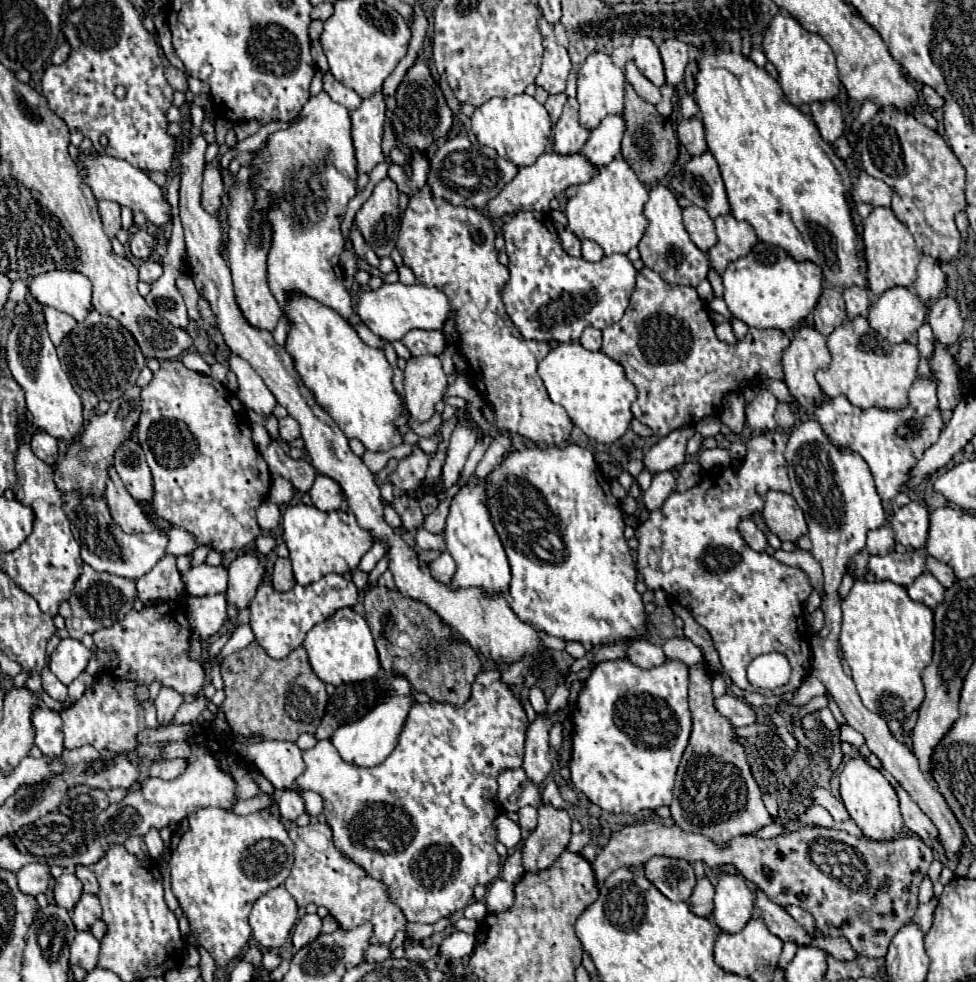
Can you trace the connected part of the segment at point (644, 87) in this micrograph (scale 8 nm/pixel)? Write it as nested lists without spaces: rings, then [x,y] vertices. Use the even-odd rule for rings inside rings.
[[[632,61],[626,65],[626,79],[634,85],[636,93],[638,93],[642,99],[646,99],[646,101],[650,101],[650,103],[660,103],[660,101],[662,101],[660,87],[656,87],[654,83],[650,83],[650,81],[638,71],[638,67],[636,67]]]

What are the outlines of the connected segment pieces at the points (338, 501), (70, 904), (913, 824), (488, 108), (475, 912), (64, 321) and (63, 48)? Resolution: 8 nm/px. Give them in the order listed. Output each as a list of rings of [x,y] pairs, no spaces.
[[[326,475],[316,477],[316,481],[310,489],[310,497],[312,497],[312,503],[324,513],[338,511],[342,505],[342,499],[344,499],[340,485],[334,479],[328,479]]]
[[[64,873],[54,883],[54,899],[56,905],[72,911],[82,895],[82,883],[74,873]]]
[[[898,785],[896,787],[896,793],[898,793],[898,799],[900,799],[900,811],[902,811],[902,817],[904,817],[904,823],[906,827],[916,833],[924,843],[930,845],[932,841],[932,835],[936,837],[938,831],[936,827],[932,825],[932,821],[920,811],[920,807],[912,801],[912,797]]]
[[[522,93],[512,99],[490,99],[482,103],[472,115],[472,131],[480,145],[496,149],[502,159],[508,159],[518,167],[526,167],[546,151],[548,139],[552,137],[552,121],[544,105]]]
[[[474,901],[464,909],[464,917],[468,919],[476,919],[482,921],[486,917],[486,903],[484,901]]]
[[[44,307],[44,315],[46,315],[46,325],[48,325],[48,333],[54,345],[60,345],[60,341],[76,327],[76,319],[56,311],[52,307]]]
[[[65,41],[64,43],[58,45],[55,51],[53,52],[51,56],[51,63],[53,65],[62,64],[68,59],[70,52],[71,47],[69,43]]]

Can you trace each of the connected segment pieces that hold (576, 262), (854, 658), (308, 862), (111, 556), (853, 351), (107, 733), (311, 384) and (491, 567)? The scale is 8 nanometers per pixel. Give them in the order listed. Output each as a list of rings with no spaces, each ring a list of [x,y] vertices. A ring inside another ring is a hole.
[[[520,211],[504,223],[510,281],[504,287],[504,305],[524,339],[578,341],[586,327],[606,329],[622,319],[634,291],[636,269],[626,255],[610,255],[598,263],[570,257],[556,235],[548,213]]]
[[[856,579],[850,593],[842,599],[842,633],[840,647],[846,663],[852,669],[852,679],[856,683],[862,703],[884,721],[898,719],[904,723],[912,711],[924,701],[924,685],[920,679],[922,669],[932,661],[932,609],[924,603],[916,603],[908,597],[902,585],[892,581],[864,581]]]
[[[310,823],[306,827],[290,827],[290,839],[294,843],[294,867],[284,883],[288,893],[296,899],[298,907],[308,903],[322,905],[344,929],[358,927],[360,923],[370,921],[374,925],[372,945],[388,945],[396,931],[406,933],[404,913],[390,901],[390,895],[378,879],[372,879],[358,863],[352,863],[346,855],[340,855],[332,843],[332,831],[326,823]],[[328,845],[328,849],[326,849]]]
[[[80,491],[64,495],[64,511],[72,523],[72,533],[82,547],[82,559],[94,571],[106,571],[110,575],[120,575],[126,579],[138,579],[148,573],[166,555],[168,535],[164,531],[150,533],[124,533],[110,517],[104,499],[84,497]]]
[[[854,317],[852,321],[844,321],[844,325],[836,327],[828,335],[828,349],[832,355],[832,363],[828,369],[820,369],[816,373],[816,379],[824,391],[826,397],[846,395],[852,405],[868,409],[868,407],[884,407],[884,409],[902,409],[908,405],[908,391],[916,379],[916,369],[920,361],[920,353],[916,345],[912,343],[888,343],[878,331],[872,331],[866,317]]]
[[[166,599],[166,601],[154,603],[154,605],[146,605],[146,607],[142,607],[142,611],[134,611],[134,609],[132,609],[132,611],[128,611],[128,615],[126,615],[120,623],[114,623],[112,627],[104,627],[104,629],[92,633],[92,637],[94,637],[94,645],[98,647],[98,651],[108,651],[108,653],[112,651],[112,653],[116,653],[118,665],[116,665],[114,669],[102,673],[102,675],[96,679],[96,683],[94,683],[90,689],[86,689],[86,693],[84,693],[74,705],[70,705],[68,709],[64,709],[64,711],[60,713],[60,715],[62,715],[62,721],[64,721],[64,747],[66,747],[66,749],[76,749],[76,747],[82,747],[82,745],[94,745],[96,749],[108,749],[108,751],[114,751],[114,753],[130,753],[130,751],[134,751],[136,745],[138,745],[138,741],[136,741],[138,731],[144,729],[144,709],[142,709],[140,701],[136,699],[136,687],[138,687],[138,685],[146,685],[146,687],[148,687],[152,681],[158,681],[162,687],[172,687],[172,689],[176,689],[180,695],[194,695],[194,697],[196,697],[196,695],[202,691],[204,683],[206,683],[206,673],[204,673],[202,663],[200,663],[200,661],[194,661],[194,659],[190,657],[190,623],[188,623],[186,611],[184,611],[176,601]]]
[[[304,295],[290,297],[288,321],[290,321],[290,329],[288,329],[286,349],[294,357],[296,371],[304,379],[306,387],[314,393],[316,403],[338,423],[338,427],[344,431],[344,435],[360,439],[368,451],[388,451],[396,445],[402,445],[404,435],[394,425],[394,421],[400,417],[402,401],[400,401],[400,395],[394,391],[392,367],[390,367],[384,351],[370,349],[356,335],[356,329],[346,319],[342,319],[330,307],[324,307],[318,301],[304,297]]]
[[[462,485],[450,503],[450,515],[444,531],[446,549],[456,561],[456,575],[452,587],[484,587],[490,593],[506,593],[510,583],[510,565],[496,535],[492,517],[488,515],[486,485]]]

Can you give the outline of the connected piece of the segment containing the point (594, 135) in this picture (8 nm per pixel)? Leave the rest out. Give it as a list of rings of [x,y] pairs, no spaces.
[[[610,115],[600,123],[598,129],[590,133],[590,139],[582,149],[582,155],[588,159],[588,163],[592,163],[592,167],[600,169],[620,153],[624,129],[624,119],[620,115]]]

